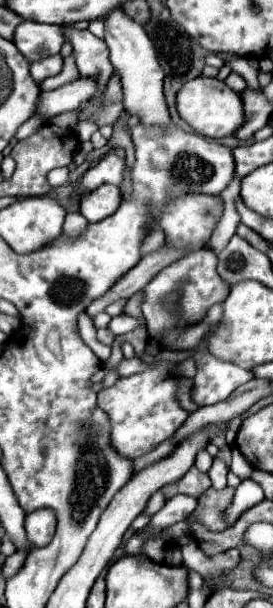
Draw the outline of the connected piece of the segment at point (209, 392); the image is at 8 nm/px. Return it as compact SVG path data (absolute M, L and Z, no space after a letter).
M203 340L197 346L197 376L195 376L195 392L193 400L199 406L215 404L231 396L231 392L253 378L252 372L247 372L235 364L221 362L215 356L211 356Z

